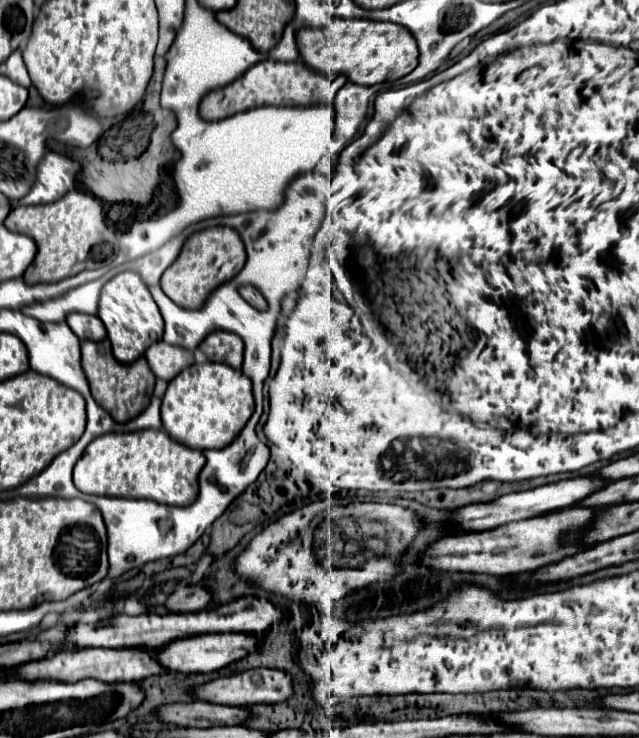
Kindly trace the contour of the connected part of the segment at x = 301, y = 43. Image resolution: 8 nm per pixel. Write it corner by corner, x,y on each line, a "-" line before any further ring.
332,19
324,29
300,29
296,35
298,51
304,63
308,67
326,73
328,79
333,80
338,75
346,75
356,85
376,85
384,81
396,81
404,75
408,75
418,65
418,47
412,33
396,23
384,23
384,21
366,21
366,19

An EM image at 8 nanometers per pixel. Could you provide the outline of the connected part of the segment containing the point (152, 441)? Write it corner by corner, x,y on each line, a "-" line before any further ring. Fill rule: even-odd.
164,429
106,433
96,437
74,467
74,485
82,493
150,499
164,505
190,505
198,497
198,475
206,459
198,449
170,439

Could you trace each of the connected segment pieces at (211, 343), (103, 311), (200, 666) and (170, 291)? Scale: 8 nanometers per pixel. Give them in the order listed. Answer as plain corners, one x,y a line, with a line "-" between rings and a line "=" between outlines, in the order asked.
214,331
214,333
210,333
200,343
200,351
208,357
208,361
226,363
226,365
230,365
234,369
242,367
244,343
234,333
228,333
228,331
=
132,271
118,273
102,287
98,317
106,325
114,357
120,363
132,363
132,361
140,359
144,355
146,347
160,341
162,333
164,333
164,321
162,321
158,305
154,303
152,295
150,295
148,287
142,283
140,275
132,273
=
204,633
204,635
190,635
190,637
182,637
182,639
174,639
166,645
162,645
160,649
154,651
154,659
172,673
212,673
218,671
238,659
242,659
244,655
248,655
250,651
254,651
258,639
246,633
=
210,227
194,233
184,243
178,259
164,271
160,285
162,285
162,291
178,307
198,309
204,305
204,301
216,287
220,287
222,283
228,283
234,275
238,275
244,261
246,261
246,253
244,253
244,243
240,235
230,227

